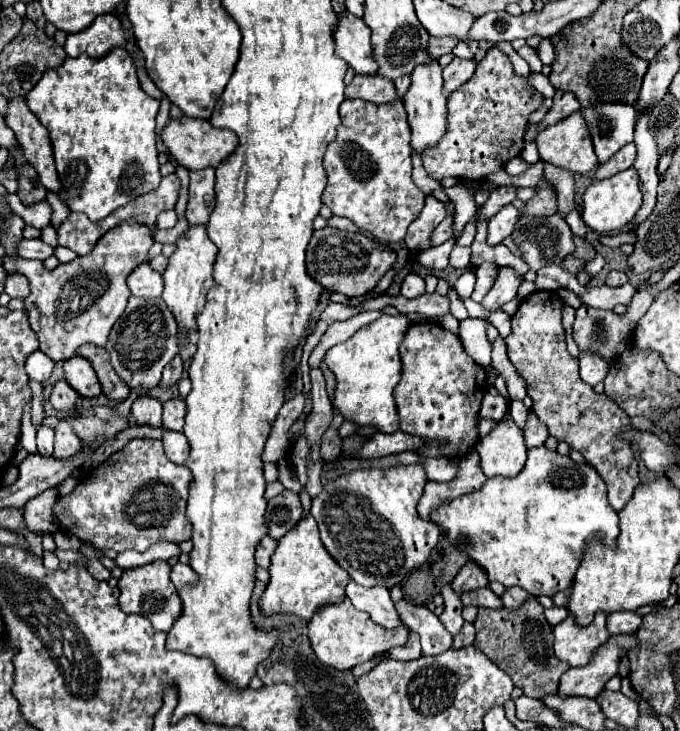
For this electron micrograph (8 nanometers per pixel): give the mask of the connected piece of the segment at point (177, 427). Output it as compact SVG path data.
M173 398L163 404L163 426L167 430L181 432L185 426L185 400Z

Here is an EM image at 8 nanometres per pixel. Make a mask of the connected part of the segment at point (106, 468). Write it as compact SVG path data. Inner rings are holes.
M133 438L127 442L123 450L111 454L99 468L95 468L85 480L81 480L71 494L59 496L55 502L55 516L65 532L75 534L81 540L89 540L99 550L109 548L115 552L125 550L145 552L151 544L161 540L183 542L191 538L191 522L185 516L189 482L191 482L189 470L165 458L161 440Z

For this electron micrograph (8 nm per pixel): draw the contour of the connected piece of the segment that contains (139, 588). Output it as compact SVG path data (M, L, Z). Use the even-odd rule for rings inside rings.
M155 560L151 564L125 570L123 576L119 578L121 610L125 614L141 614L141 616L149 618L149 622L153 624L155 630L169 632L171 626L175 624L175 620L181 616L181 598L177 594L177 588L169 580L169 572L171 572L171 566L163 560Z

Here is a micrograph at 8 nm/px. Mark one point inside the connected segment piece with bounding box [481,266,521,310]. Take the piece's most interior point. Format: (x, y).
(505, 288)

